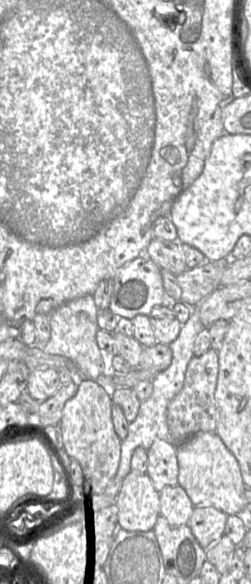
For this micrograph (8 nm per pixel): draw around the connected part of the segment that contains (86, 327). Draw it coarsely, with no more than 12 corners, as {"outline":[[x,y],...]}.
{"outline":[[92,295],[49,316],[42,350],[68,358],[76,379],[98,383],[111,397],[111,366],[97,345]]}

